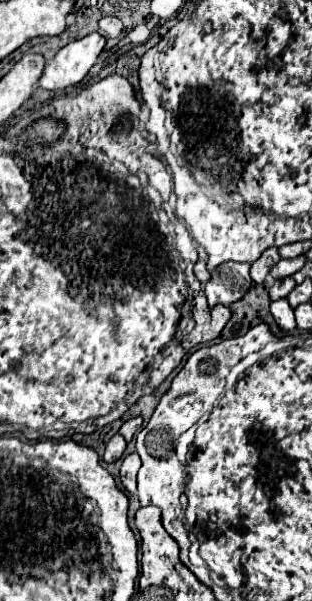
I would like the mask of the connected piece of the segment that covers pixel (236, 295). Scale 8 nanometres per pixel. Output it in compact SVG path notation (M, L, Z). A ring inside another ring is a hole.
M229 261L217 267L203 287L209 307L215 307L217 303L231 305L243 299L243 295L249 291L253 283L249 269L251 269L249 263L237 263L237 261Z

